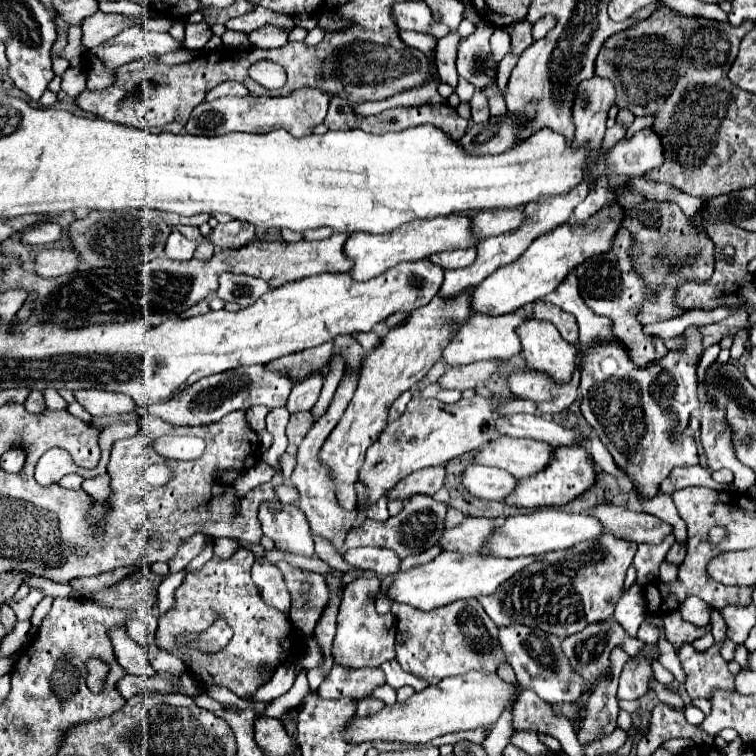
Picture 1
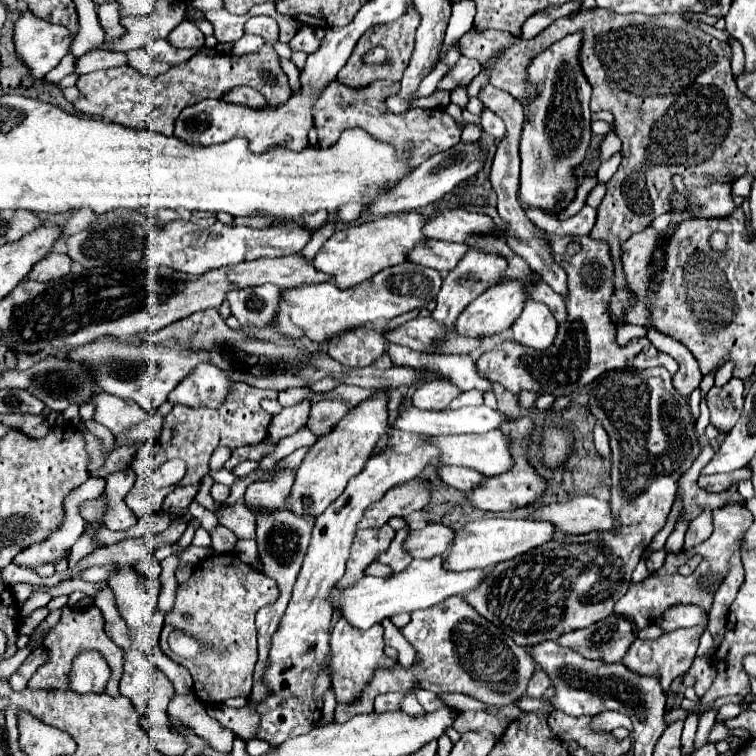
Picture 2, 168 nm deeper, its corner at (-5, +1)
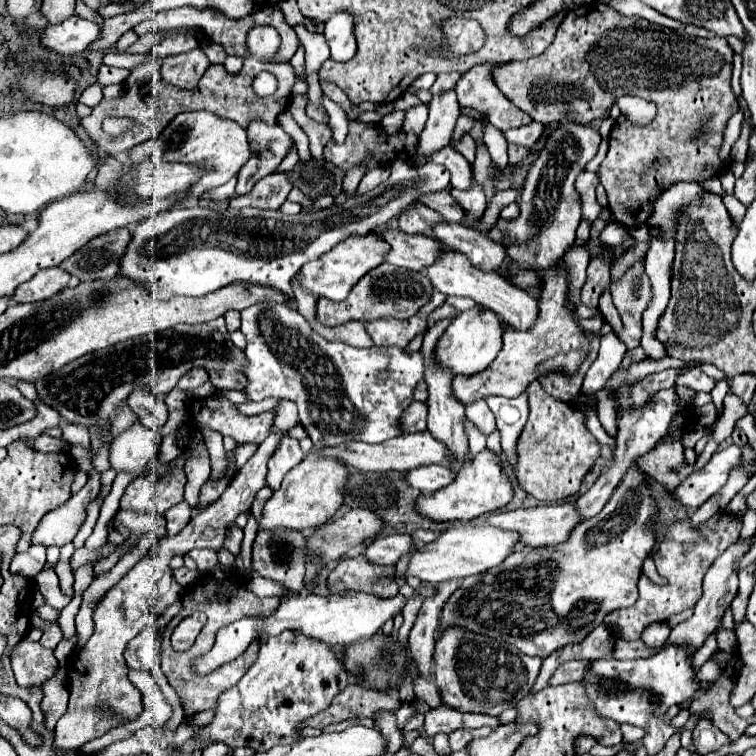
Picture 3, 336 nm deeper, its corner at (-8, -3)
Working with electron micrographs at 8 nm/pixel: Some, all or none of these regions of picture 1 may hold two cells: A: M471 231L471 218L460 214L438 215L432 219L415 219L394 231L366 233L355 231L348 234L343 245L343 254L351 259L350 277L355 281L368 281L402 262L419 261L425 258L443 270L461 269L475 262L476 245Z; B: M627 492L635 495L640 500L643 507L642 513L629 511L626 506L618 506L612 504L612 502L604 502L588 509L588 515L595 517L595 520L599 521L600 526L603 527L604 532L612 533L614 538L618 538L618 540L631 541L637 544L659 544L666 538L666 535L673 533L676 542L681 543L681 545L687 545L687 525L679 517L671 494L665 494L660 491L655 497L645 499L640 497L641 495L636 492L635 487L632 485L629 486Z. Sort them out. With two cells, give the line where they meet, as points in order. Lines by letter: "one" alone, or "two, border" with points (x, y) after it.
A: two, border (475, 247), (466, 246), (464, 248), (443, 250), (433, 253), (428, 258)
B: two, border (643, 512), (653, 514), (667, 522), (671, 526), (672, 532)

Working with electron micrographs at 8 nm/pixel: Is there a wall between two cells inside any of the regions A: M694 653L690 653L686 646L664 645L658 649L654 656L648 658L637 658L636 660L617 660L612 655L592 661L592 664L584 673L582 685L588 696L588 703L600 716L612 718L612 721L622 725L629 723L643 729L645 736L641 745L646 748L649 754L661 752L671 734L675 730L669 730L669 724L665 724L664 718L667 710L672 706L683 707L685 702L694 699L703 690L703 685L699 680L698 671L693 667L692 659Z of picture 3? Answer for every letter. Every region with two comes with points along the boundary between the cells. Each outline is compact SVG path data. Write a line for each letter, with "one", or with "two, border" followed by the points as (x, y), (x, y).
A: one

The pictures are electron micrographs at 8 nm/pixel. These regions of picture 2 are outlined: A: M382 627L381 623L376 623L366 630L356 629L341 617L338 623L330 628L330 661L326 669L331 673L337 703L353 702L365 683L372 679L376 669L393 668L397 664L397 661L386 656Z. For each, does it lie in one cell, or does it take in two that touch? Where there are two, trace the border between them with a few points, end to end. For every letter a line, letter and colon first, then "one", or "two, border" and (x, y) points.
A: one

